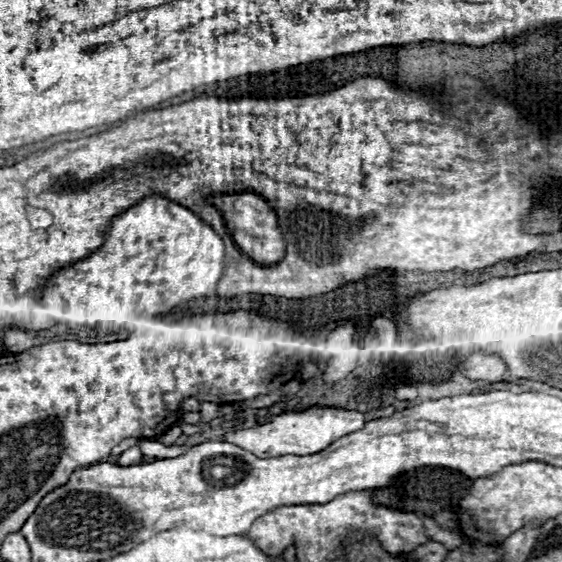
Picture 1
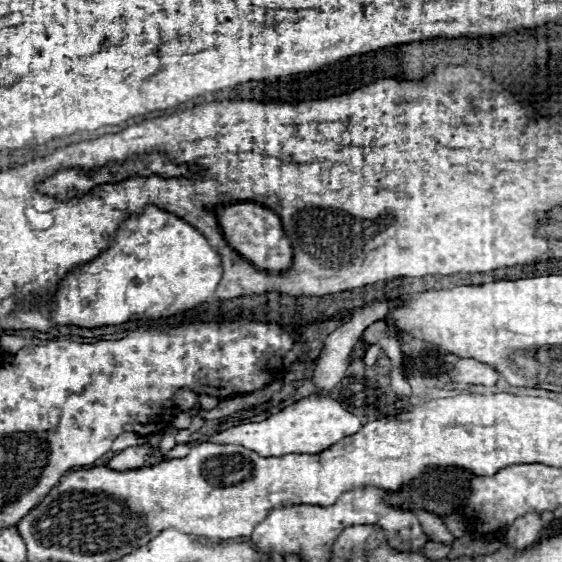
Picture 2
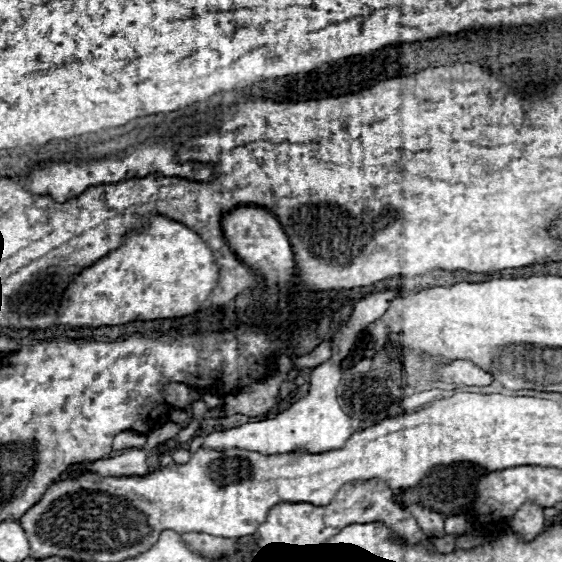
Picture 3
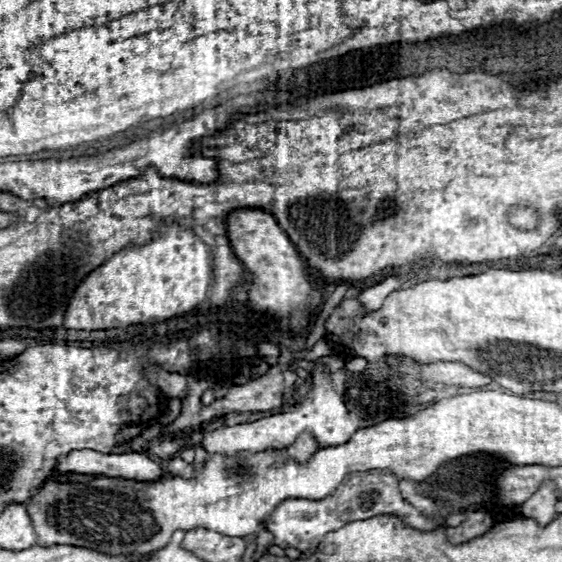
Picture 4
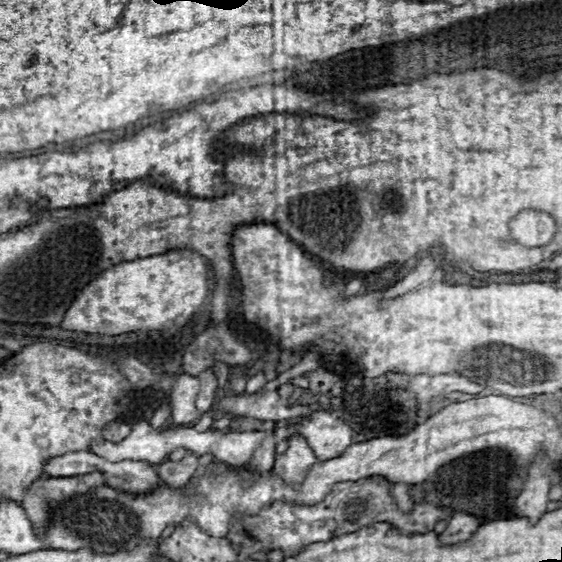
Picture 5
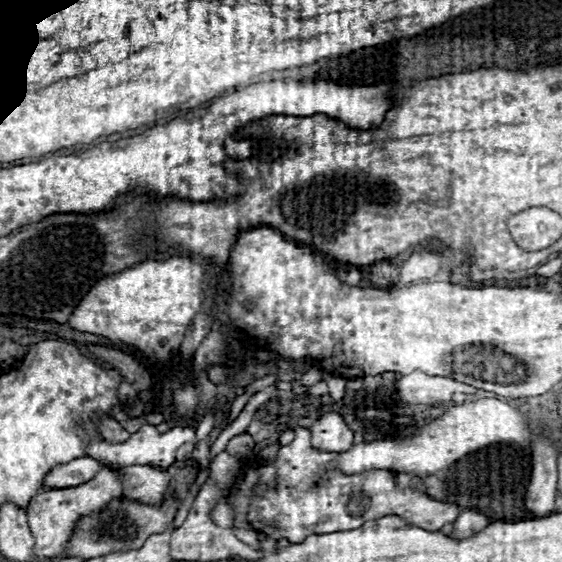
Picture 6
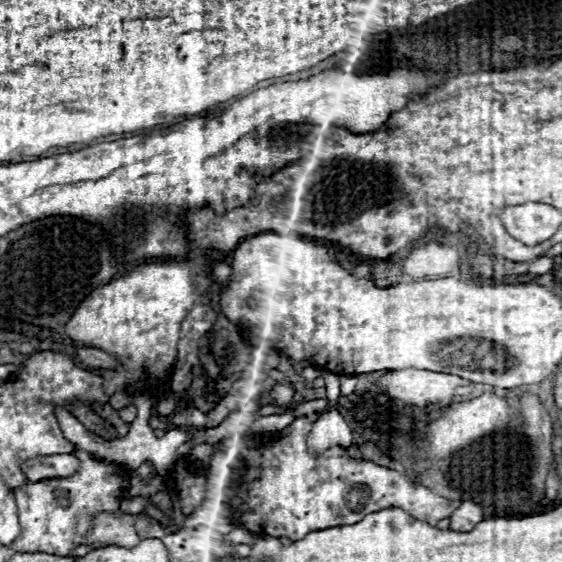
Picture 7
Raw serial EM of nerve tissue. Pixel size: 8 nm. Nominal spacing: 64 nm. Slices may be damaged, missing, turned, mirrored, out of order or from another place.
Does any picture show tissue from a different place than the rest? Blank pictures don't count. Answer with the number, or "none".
none

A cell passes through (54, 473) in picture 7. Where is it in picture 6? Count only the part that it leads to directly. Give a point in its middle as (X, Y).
(81, 470)

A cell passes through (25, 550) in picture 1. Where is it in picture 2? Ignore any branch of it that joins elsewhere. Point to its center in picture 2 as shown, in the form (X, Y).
(11, 549)

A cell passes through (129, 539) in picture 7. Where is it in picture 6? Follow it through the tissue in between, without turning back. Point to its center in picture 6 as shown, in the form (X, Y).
(123, 526)

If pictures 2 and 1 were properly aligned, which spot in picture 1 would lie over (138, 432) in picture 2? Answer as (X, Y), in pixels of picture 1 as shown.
(140, 432)

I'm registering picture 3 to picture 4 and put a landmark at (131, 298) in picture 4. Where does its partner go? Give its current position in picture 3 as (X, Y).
(130, 300)

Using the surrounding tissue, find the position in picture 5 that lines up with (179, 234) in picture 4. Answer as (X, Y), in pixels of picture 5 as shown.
(179, 245)

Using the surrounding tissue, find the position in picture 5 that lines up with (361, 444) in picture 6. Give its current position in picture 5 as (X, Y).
(357, 449)

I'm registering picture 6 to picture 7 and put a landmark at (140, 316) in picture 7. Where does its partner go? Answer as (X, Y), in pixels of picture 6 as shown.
(142, 317)

